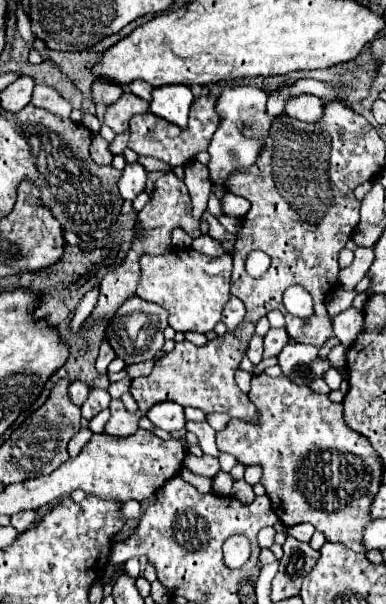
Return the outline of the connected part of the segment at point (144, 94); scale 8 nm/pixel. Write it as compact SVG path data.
M135 80L128 85L130 90L138 97L146 100L147 102L151 102L152 95L151 92L153 87L148 83L143 83L144 81Z

